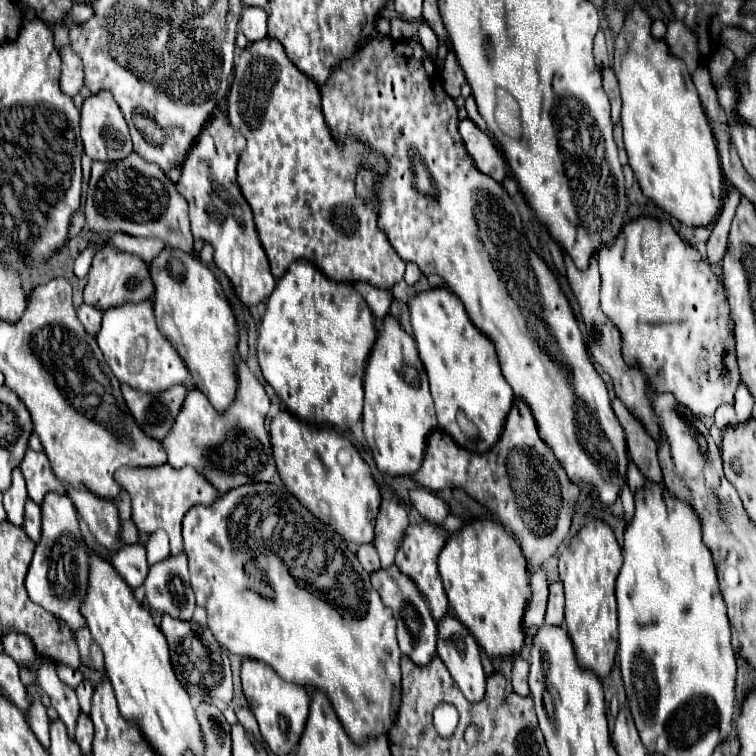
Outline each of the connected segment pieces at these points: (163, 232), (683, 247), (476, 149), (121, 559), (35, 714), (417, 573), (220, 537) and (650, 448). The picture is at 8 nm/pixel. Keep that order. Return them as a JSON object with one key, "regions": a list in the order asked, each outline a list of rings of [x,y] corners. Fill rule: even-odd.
{"regions":[[[[136,153],[116,163],[92,163],[82,211],[86,217],[86,229],[92,233],[122,231],[138,237],[158,237],[168,247],[192,253],[194,239],[190,233],[186,199],[178,195],[174,183],[158,165],[142,161]]],[[[636,219],[622,227],[614,247],[598,253],[602,289],[600,307],[618,327],[622,337],[622,357],[626,365],[638,365],[646,375],[648,385],[656,393],[672,393],[674,399],[690,409],[694,417],[714,415],[724,403],[734,403],[734,393],[740,385],[740,373],[734,353],[732,319],[726,301],[726,289],[714,267],[692,245],[684,243],[678,233],[658,219]],[[674,325],[678,335],[672,335]]],[[[462,119],[458,123],[458,131],[462,135],[462,143],[474,167],[484,175],[502,181],[506,177],[506,161],[494,147],[492,139],[482,129],[478,129],[476,123],[472,123],[470,119]]],[[[124,545],[116,555],[112,555],[112,565],[132,589],[140,587],[148,575],[146,551],[142,545]]],[[[34,701],[34,709],[30,709],[30,717],[28,717],[28,723],[34,731],[34,735],[38,737],[38,741],[42,743],[44,749],[50,747],[50,737],[48,737],[48,715],[46,715],[46,707],[42,705],[42,701]]],[[[420,521],[420,523],[410,523],[408,529],[404,531],[400,543],[398,543],[398,551],[396,551],[396,557],[394,557],[394,565],[414,581],[414,585],[418,587],[418,591],[424,595],[426,603],[428,603],[428,609],[434,617],[434,621],[442,621],[442,617],[446,615],[446,611],[450,611],[450,605],[448,605],[448,597],[444,593],[444,587],[442,587],[442,579],[440,579],[440,573],[438,573],[438,553],[442,551],[444,543],[448,539],[448,533],[446,529],[442,529],[440,525],[432,523],[432,521]]],[[[276,483],[242,485],[218,497],[208,507],[194,505],[184,515],[182,533],[184,551],[188,555],[190,565],[192,589],[196,593],[196,605],[202,605],[208,613],[208,627],[214,639],[234,655],[268,663],[290,683],[310,685],[318,691],[324,691],[342,727],[354,743],[360,745],[368,737],[388,735],[388,731],[396,723],[402,693],[402,653],[398,649],[396,621],[390,609],[382,605],[378,593],[372,587],[368,589],[368,585],[358,589],[356,609],[344,609],[344,613],[340,613],[322,597],[318,597],[318,593],[312,593],[312,589],[302,589],[276,553],[260,553],[258,549],[258,525],[262,519],[270,515],[276,515]]],[[[612,399],[612,409],[614,409],[620,425],[624,427],[624,433],[626,433],[626,439],[628,439],[630,459],[634,461],[638,471],[644,475],[644,479],[662,485],[664,481],[662,481],[662,471],[660,471],[660,465],[658,465],[656,441],[646,433],[642,423],[632,417],[632,413],[622,405],[622,401]]]]}

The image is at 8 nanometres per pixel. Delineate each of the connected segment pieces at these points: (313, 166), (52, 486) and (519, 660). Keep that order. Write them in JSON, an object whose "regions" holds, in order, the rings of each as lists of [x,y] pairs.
{"regions":[[[[272,37],[248,43],[234,63],[234,79],[228,93],[228,119],[246,137],[246,147],[238,159],[238,185],[252,207],[262,247],[268,255],[274,279],[286,273],[288,265],[298,259],[310,259],[324,275],[334,281],[368,281],[382,289],[392,289],[404,277],[404,261],[378,229],[378,199],[364,199],[354,191],[354,177],[362,167],[384,177],[388,163],[374,149],[366,149],[362,141],[346,137],[342,147],[334,143],[334,135],[324,119],[318,83],[306,77],[298,67],[290,65],[282,45]]],[[[32,449],[26,451],[26,457],[20,463],[20,471],[26,479],[28,495],[34,503],[42,505],[42,499],[46,493],[56,491],[56,493],[66,493],[66,485],[52,473],[52,467],[48,463],[46,453],[36,453]]],[[[516,657],[512,663],[512,687],[518,695],[528,697],[528,661],[524,657]]]]}

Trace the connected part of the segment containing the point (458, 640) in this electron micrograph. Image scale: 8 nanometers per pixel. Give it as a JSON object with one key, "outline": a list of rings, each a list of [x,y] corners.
{"outline":[[[446,615],[444,621],[438,623],[438,657],[448,667],[450,675],[454,677],[454,681],[460,687],[460,691],[464,693],[464,697],[470,703],[478,703],[478,701],[484,699],[486,675],[484,675],[484,669],[482,669],[482,663],[480,663],[478,643],[470,635],[470,631],[460,625],[460,621],[454,615]]]}

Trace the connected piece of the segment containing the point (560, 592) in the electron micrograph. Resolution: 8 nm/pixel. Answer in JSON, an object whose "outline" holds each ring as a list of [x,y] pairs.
{"outline":[[[561,582],[550,585],[546,623],[548,625],[562,625],[564,623],[564,589]]]}

